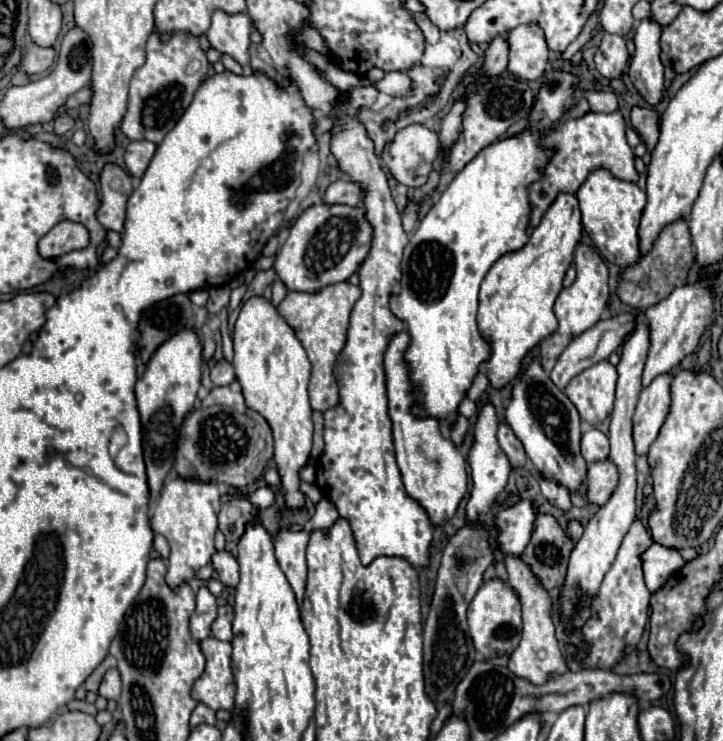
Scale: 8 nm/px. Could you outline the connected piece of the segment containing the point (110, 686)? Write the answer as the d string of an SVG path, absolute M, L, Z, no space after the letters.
M117 668L107 670L107 674L105 674L105 678L103 678L101 686L99 686L99 694L105 696L107 700L111 700L111 698L117 700L119 698L119 694L121 694L121 678L119 678Z

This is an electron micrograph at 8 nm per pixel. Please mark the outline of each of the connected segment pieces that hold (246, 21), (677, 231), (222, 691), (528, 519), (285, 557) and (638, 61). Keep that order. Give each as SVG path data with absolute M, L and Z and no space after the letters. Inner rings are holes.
M217 10L211 18L211 28L207 32L207 38L211 42L211 48L219 50L221 54L229 54L241 66L245 66L249 64L251 32L253 32L253 22L247 14L229 16Z
M679 218L661 230L661 234L653 242L653 248L649 250L647 256L643 256L635 266L629 266L621 272L619 284L617 284L617 296L623 304L637 310L653 306L663 298L667 298L671 290L685 284L693 262L695 262L695 252L691 244L691 232L689 232L687 220Z
M213 636L201 642L201 652L207 658L203 676L195 682L191 696L211 710L233 710L235 680L231 674L231 644Z
M519 500L495 516L499 528L497 542L505 554L523 554L527 542L531 540L531 530L537 514L539 512L533 500Z
M279 532L275 540L275 558L295 592L299 608L303 606L303 590L307 584L307 560L305 560L307 542L309 542L307 532Z
M649 18L637 26L635 34L635 54L629 66L629 78L641 98L649 106L657 106L663 102L663 64L659 60L659 36L661 26L651 22Z

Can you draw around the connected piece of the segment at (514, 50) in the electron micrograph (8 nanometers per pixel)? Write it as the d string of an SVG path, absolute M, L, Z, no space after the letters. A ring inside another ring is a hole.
M517 26L509 32L509 66L507 70L523 80L535 80L543 76L549 60L547 42L543 42L543 30L539 26Z

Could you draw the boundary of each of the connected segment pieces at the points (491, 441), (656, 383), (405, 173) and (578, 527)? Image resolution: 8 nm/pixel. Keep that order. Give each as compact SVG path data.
M487 396L481 398L479 408L481 408L481 412L479 412L479 418L477 418L477 424L475 424L475 444L471 446L471 452L469 452L469 466L471 466L471 474L473 474L475 484L473 484L473 490L471 490L471 498L467 502L467 520L483 520L491 526L493 524L491 522L493 502L503 492L507 478L509 478L509 472L511 472L511 466L509 466L507 456L503 454L503 450L497 444L497 438L495 438L497 416L495 416L495 408L487 400Z
M661 374L657 376L647 388L643 388L635 414L633 414L633 442L635 454L645 456L649 446L655 442L665 416L669 412L669 384L671 376Z
M425 126L403 128L383 150L383 162L399 184L419 188L427 182L429 172L439 156L439 138Z
M569 520L567 536L573 540L573 544L577 544L577 542L579 542L579 538L583 536L583 530L585 530L585 526L583 526L579 520Z

